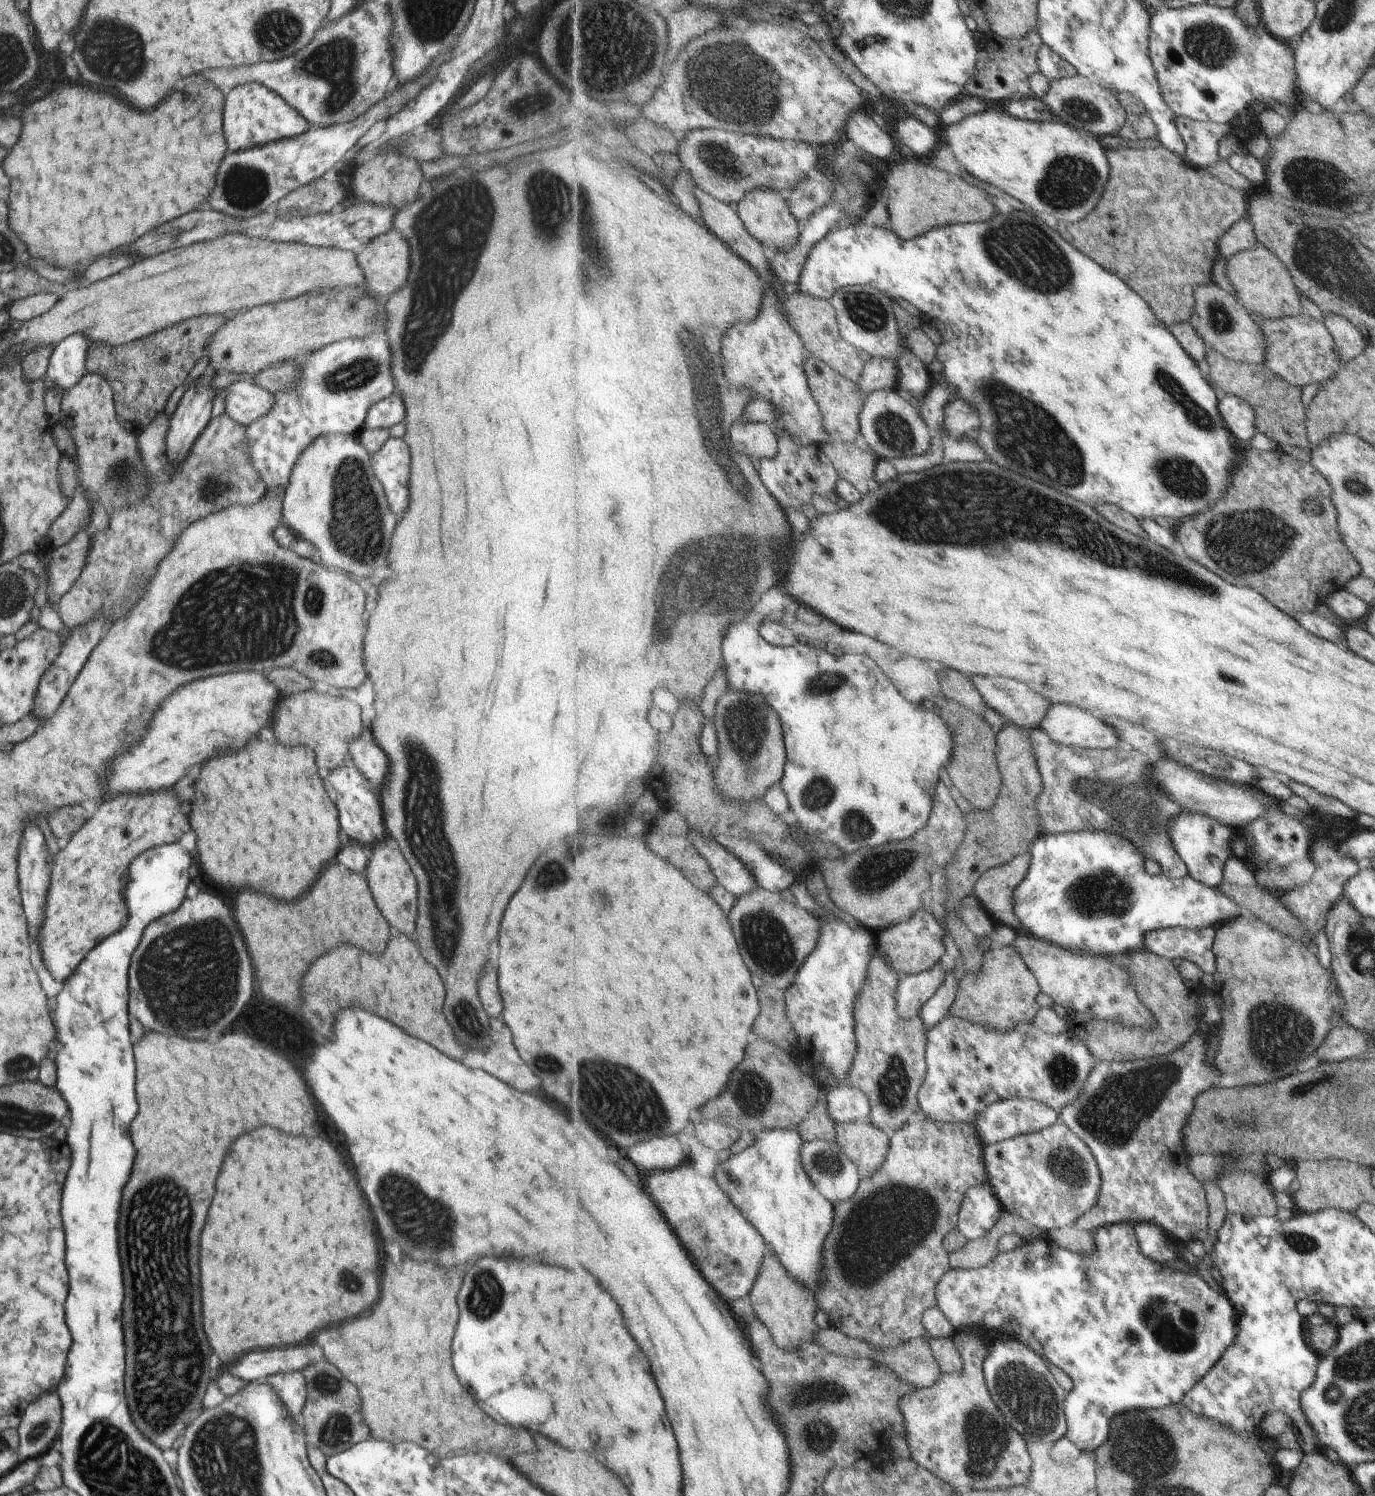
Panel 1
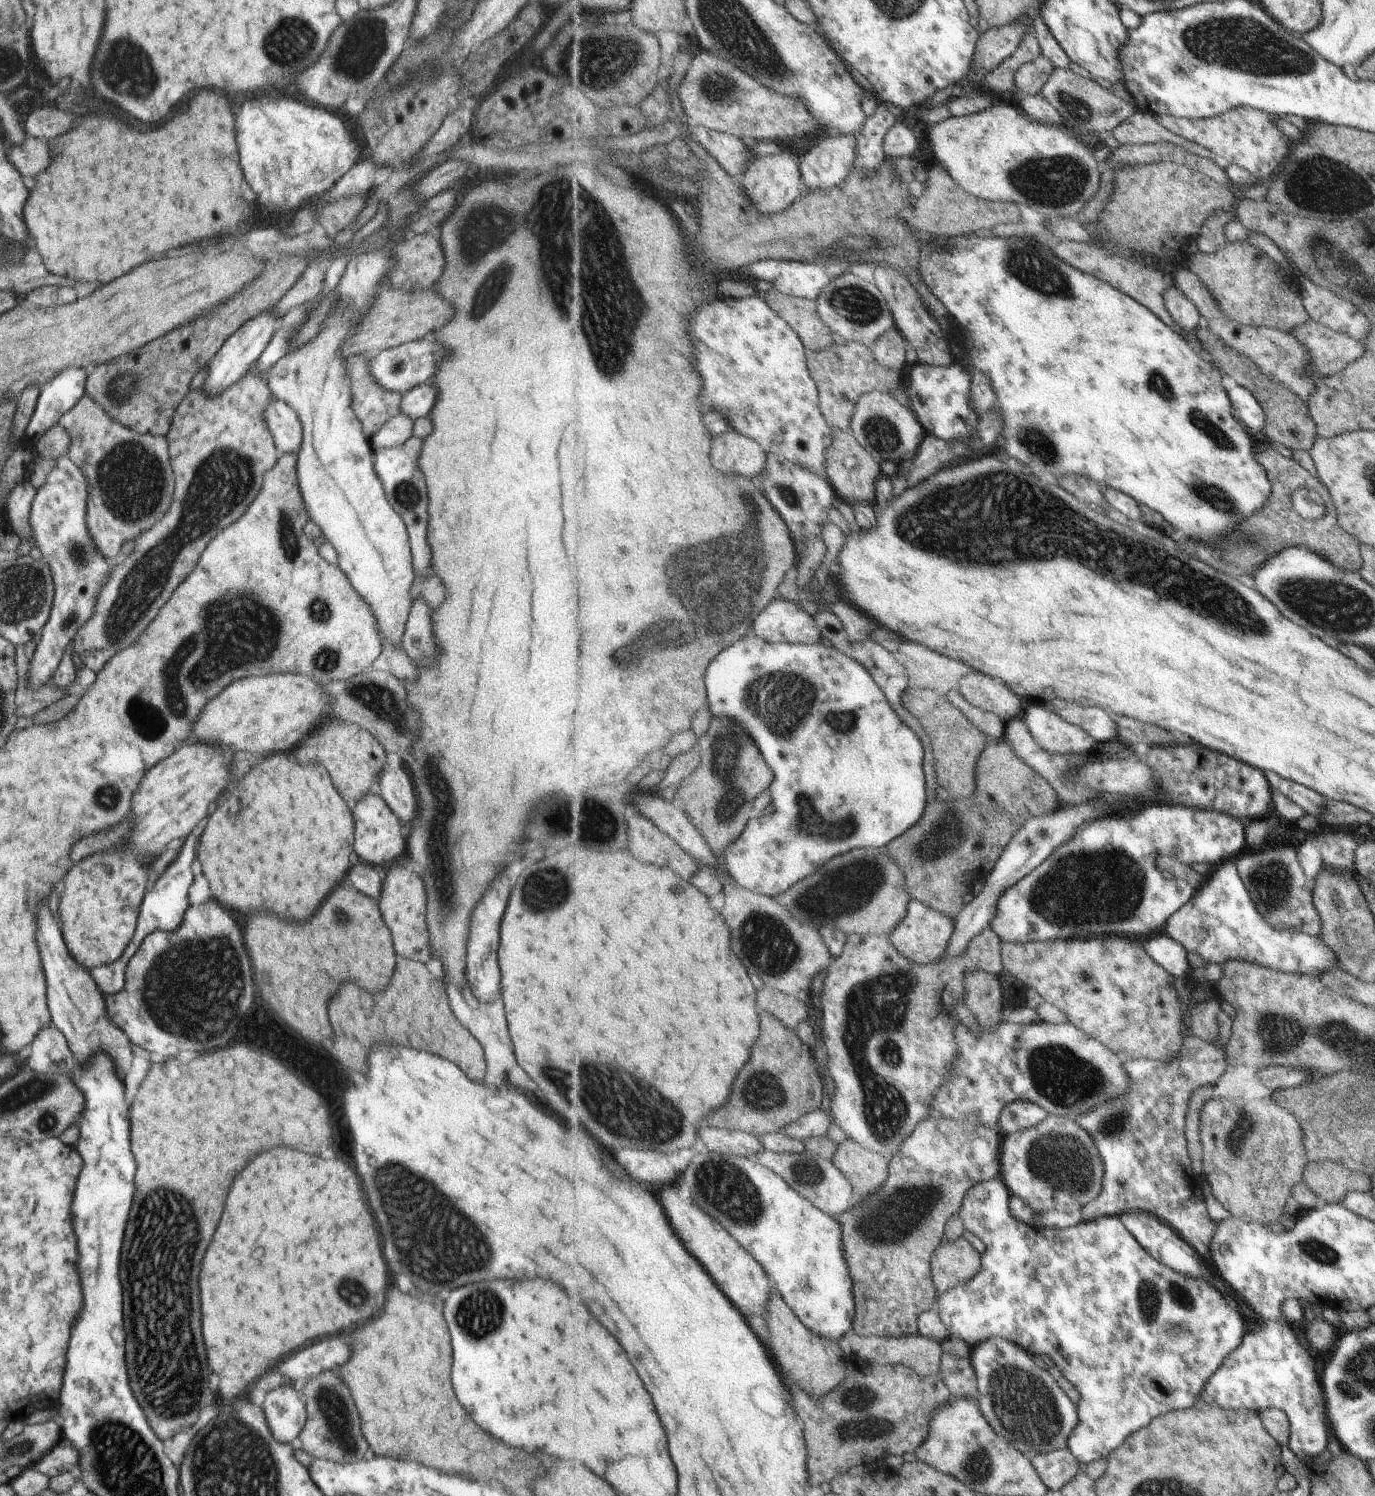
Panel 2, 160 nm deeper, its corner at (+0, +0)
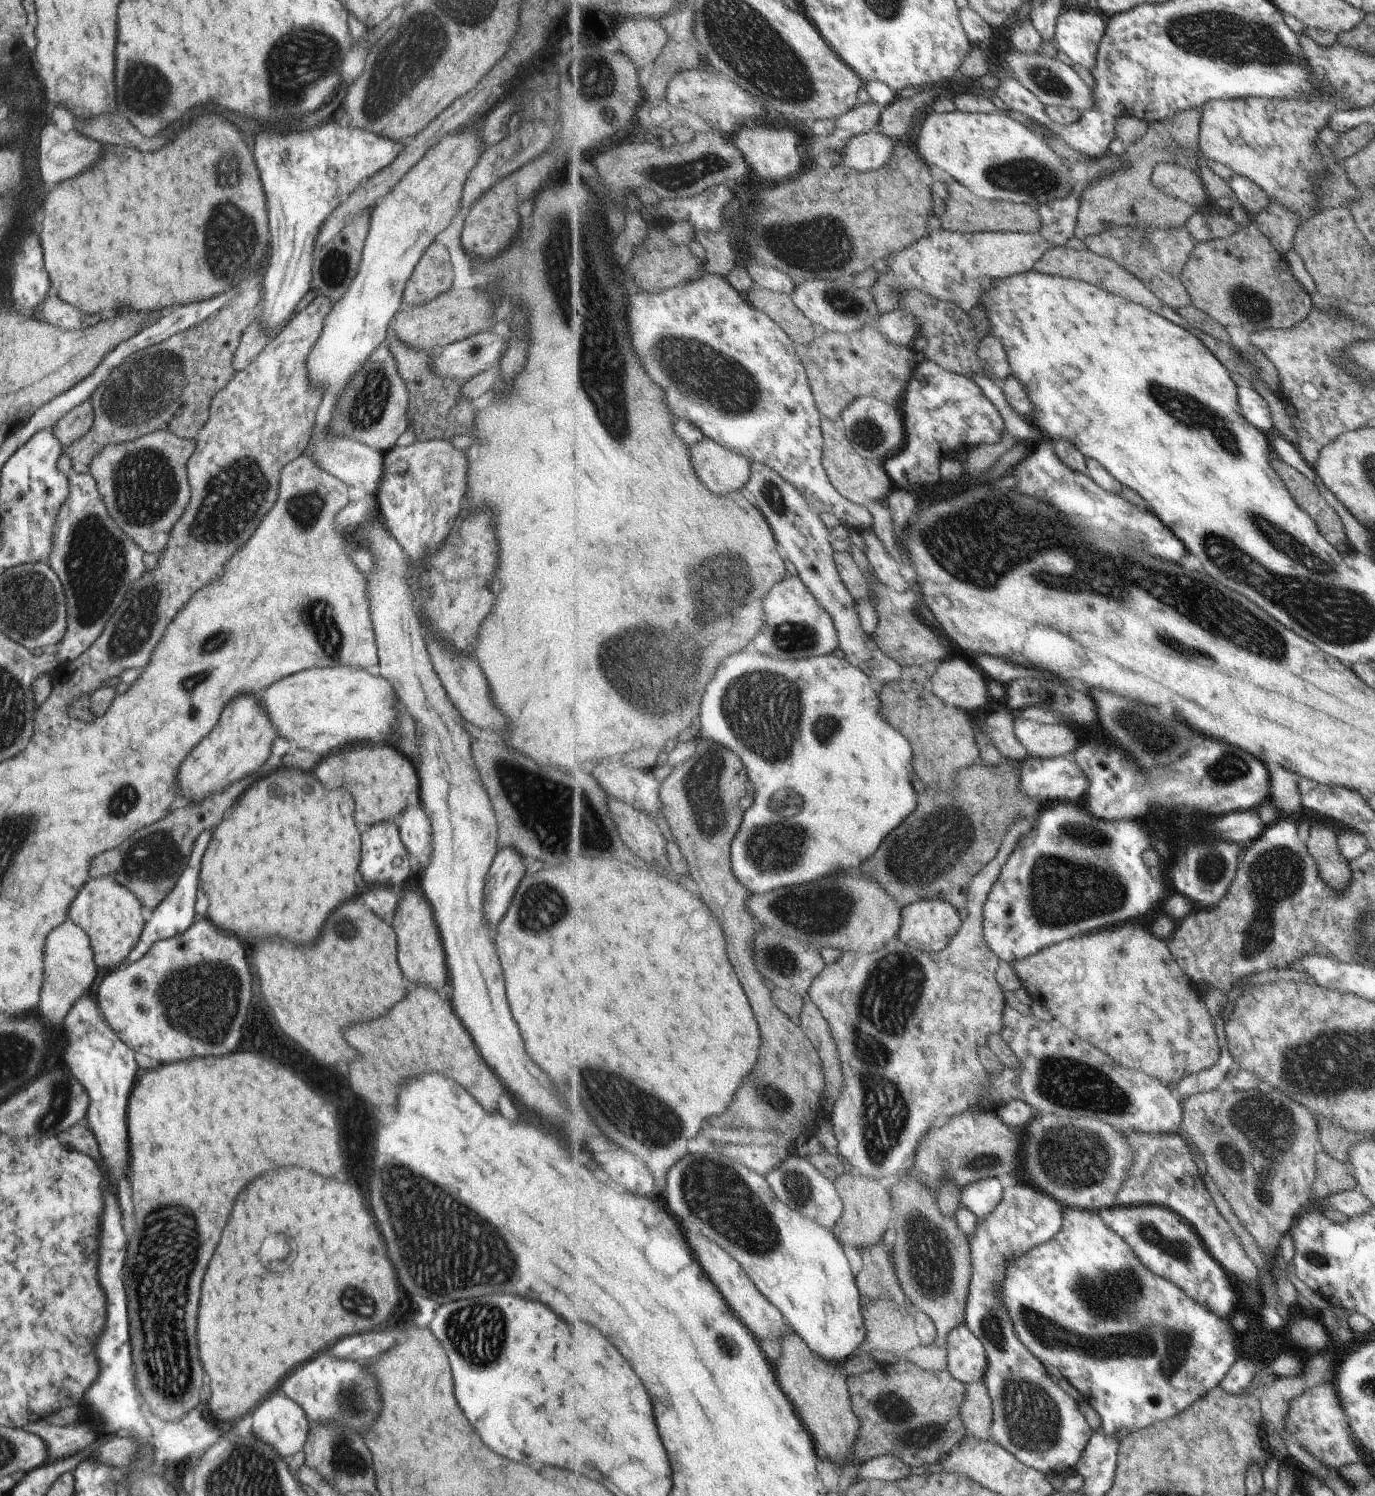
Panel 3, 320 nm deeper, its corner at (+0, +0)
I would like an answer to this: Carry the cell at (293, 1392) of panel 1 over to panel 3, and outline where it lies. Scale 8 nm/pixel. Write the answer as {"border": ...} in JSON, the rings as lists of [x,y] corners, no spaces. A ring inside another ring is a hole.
{"border":[[[271,1394],[253,1410],[249,1434],[267,1443],[284,1461],[289,1461],[295,1452],[303,1450],[309,1429],[310,1422],[298,1404],[283,1394]]]}

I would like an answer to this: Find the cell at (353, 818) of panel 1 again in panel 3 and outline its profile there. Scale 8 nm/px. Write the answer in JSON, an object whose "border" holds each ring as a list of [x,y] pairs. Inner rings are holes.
{"border":[[[391,820],[361,828],[360,838],[361,860],[359,872],[361,872],[361,878],[366,887],[395,886],[395,884],[401,884],[409,876],[409,872],[413,868],[412,861],[400,841],[396,825]]]}

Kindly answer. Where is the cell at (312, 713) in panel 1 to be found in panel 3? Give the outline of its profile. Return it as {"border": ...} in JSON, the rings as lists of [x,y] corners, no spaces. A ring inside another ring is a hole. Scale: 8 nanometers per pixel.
{"border":[[[351,744],[333,753],[322,756],[322,760],[312,770],[311,774],[325,786],[325,788],[342,788],[351,796],[354,802],[354,821],[361,828],[389,821],[393,822],[408,805],[417,798],[417,775],[415,766],[408,756],[401,754],[394,746],[387,744]]]}

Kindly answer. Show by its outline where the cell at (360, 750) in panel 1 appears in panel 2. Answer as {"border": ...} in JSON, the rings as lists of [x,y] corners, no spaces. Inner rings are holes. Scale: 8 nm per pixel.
{"border":[[[386,752],[386,767],[378,777],[377,794],[385,804],[401,820],[401,824],[411,826],[411,820],[417,812],[417,800],[413,798],[415,792],[411,790],[409,778],[401,766],[399,756]]]}

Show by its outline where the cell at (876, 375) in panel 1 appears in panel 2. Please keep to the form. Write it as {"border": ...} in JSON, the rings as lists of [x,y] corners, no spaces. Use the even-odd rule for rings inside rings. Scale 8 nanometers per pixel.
{"border":[[[897,326],[890,328],[879,337],[874,345],[874,355],[876,359],[888,369],[897,369],[901,372],[907,350],[905,350],[905,337]]]}

